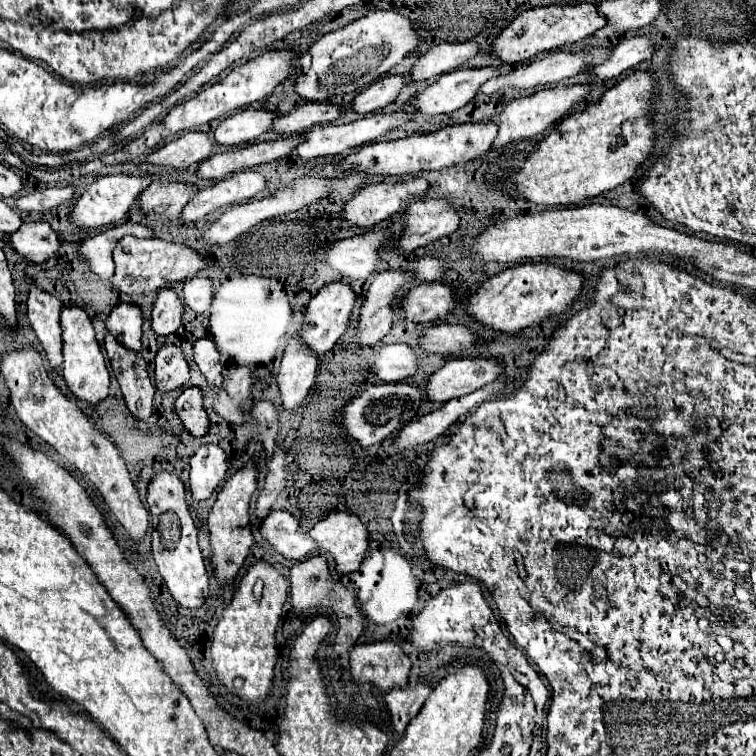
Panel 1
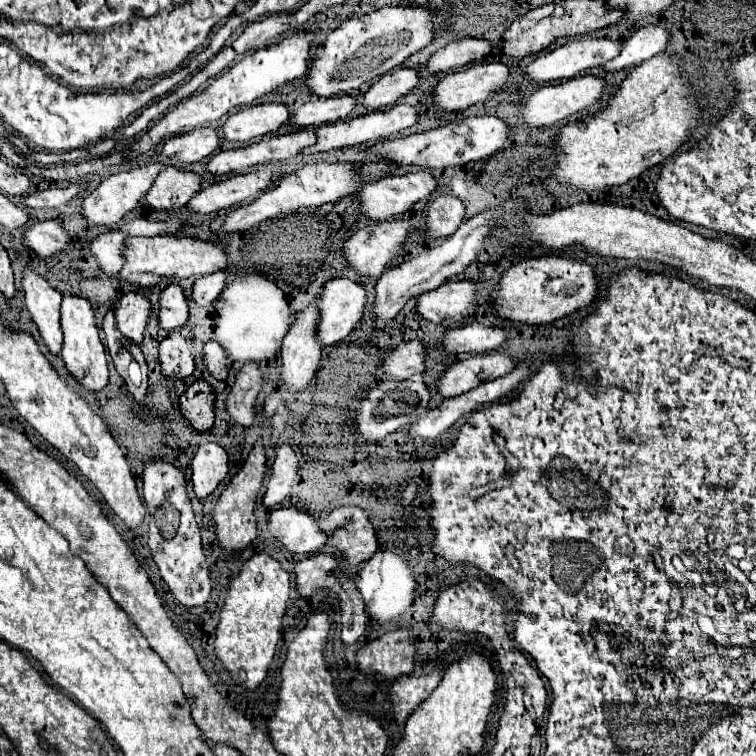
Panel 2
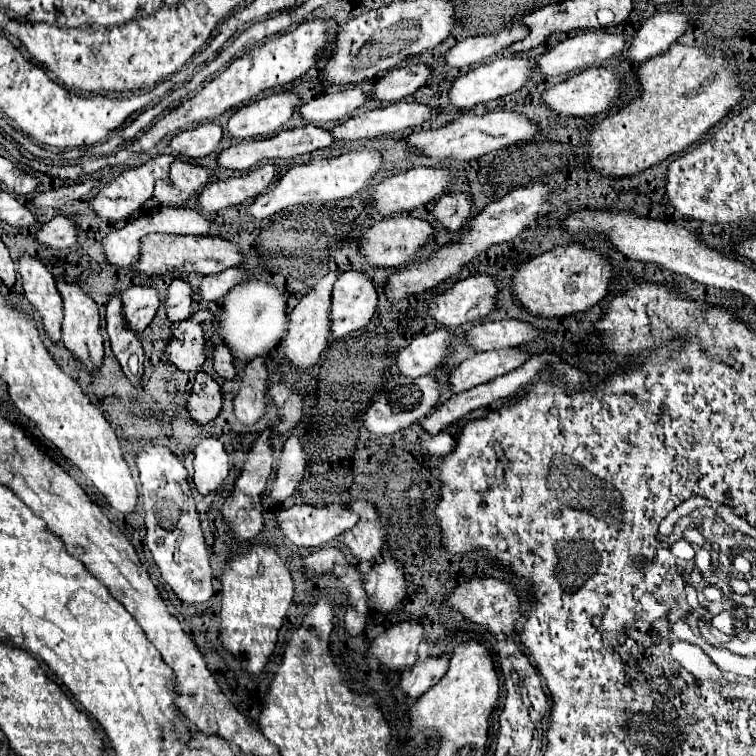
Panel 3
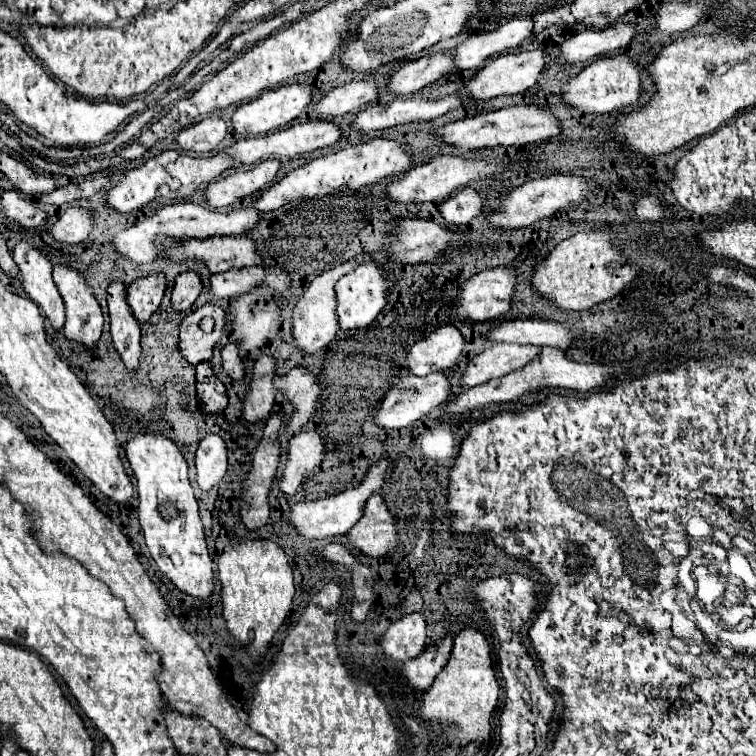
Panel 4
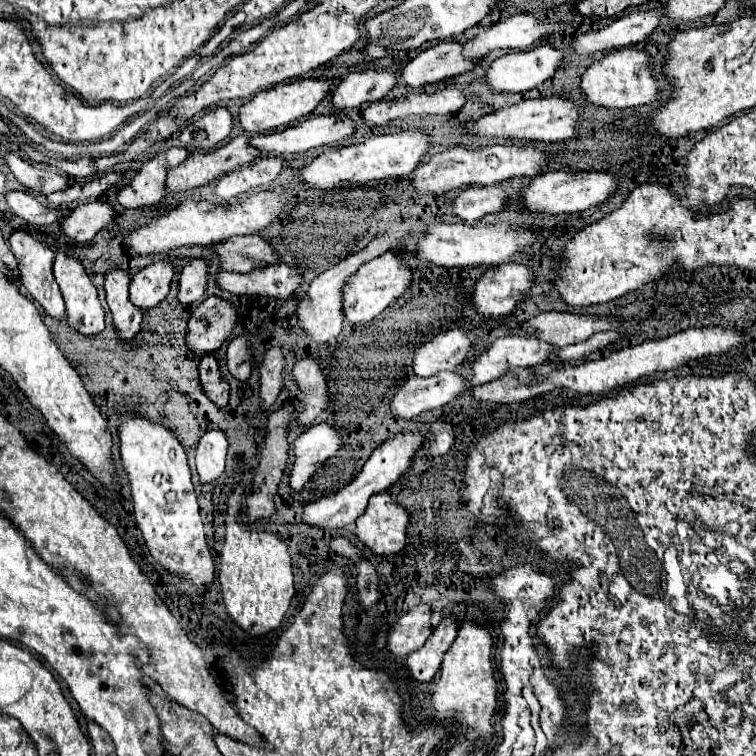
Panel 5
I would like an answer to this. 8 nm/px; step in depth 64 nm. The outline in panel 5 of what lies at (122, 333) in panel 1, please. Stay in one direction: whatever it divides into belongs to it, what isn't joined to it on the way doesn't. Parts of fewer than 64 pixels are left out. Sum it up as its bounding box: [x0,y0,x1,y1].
[130,260,174,312]

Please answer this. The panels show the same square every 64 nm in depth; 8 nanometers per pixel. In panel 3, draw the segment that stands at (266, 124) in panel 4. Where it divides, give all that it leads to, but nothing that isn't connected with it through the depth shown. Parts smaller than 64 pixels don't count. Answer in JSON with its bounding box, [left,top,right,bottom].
[228,92,300,140]

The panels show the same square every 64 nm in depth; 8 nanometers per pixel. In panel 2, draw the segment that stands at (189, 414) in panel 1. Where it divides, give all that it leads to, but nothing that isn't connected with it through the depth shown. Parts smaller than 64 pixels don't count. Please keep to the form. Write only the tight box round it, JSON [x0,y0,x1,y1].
[180,380,214,432]

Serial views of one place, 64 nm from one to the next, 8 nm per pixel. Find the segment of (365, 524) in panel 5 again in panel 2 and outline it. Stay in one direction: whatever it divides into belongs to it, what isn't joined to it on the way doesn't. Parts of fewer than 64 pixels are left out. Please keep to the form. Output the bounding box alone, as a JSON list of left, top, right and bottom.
[318,506,378,564]

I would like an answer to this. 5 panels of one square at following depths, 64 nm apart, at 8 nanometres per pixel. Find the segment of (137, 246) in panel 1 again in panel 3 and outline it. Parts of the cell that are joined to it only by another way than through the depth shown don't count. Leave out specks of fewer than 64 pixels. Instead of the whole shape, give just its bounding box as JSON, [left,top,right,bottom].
[134,234,244,276]

